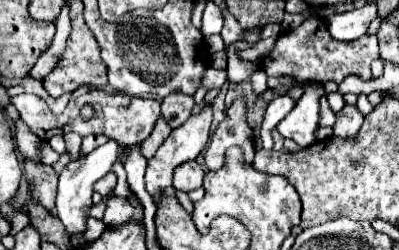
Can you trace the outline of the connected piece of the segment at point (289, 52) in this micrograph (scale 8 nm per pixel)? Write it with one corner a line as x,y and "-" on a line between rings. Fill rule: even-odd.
310,16
298,28
286,30
276,40
274,50
262,60
262,70
266,70
268,76
292,76
299,84
312,81
321,83
334,81
339,84
349,75
360,76
364,81
371,80
370,62
374,60
380,60
376,34
364,34
362,38
352,42
338,42
328,34
324,18

